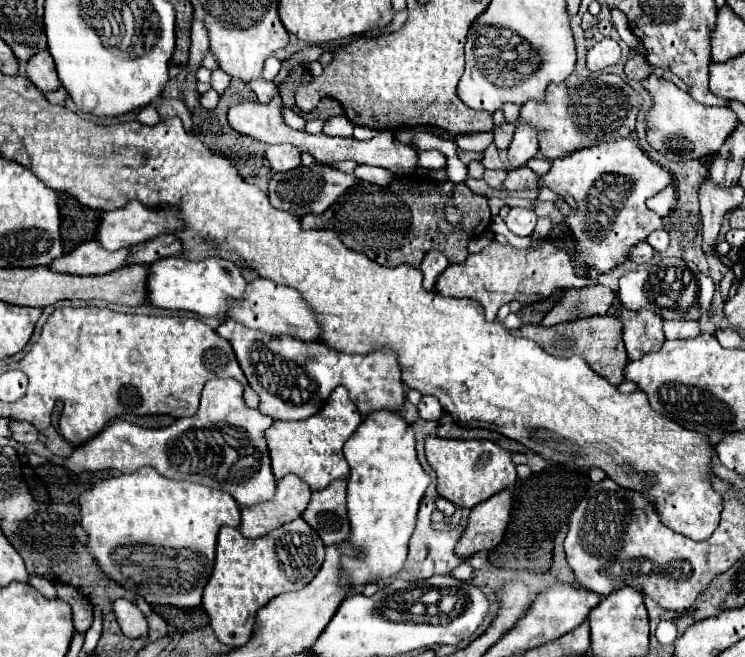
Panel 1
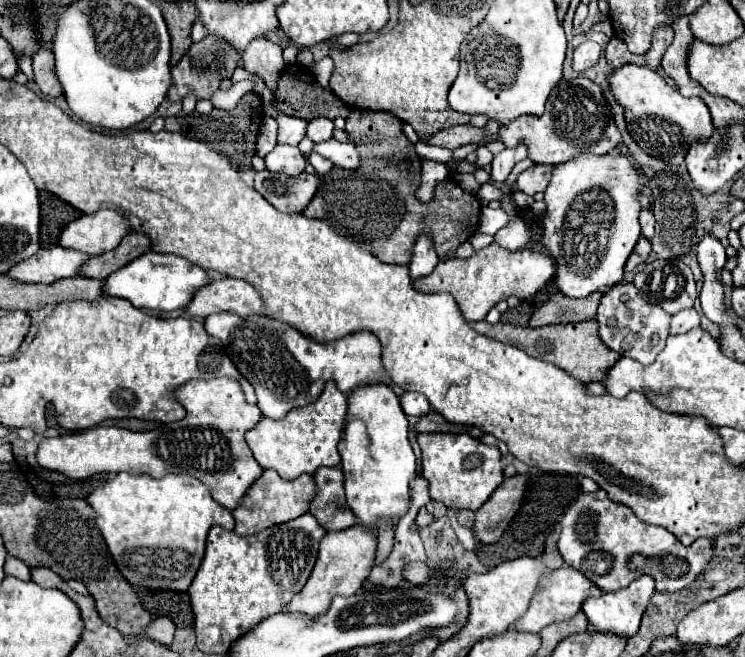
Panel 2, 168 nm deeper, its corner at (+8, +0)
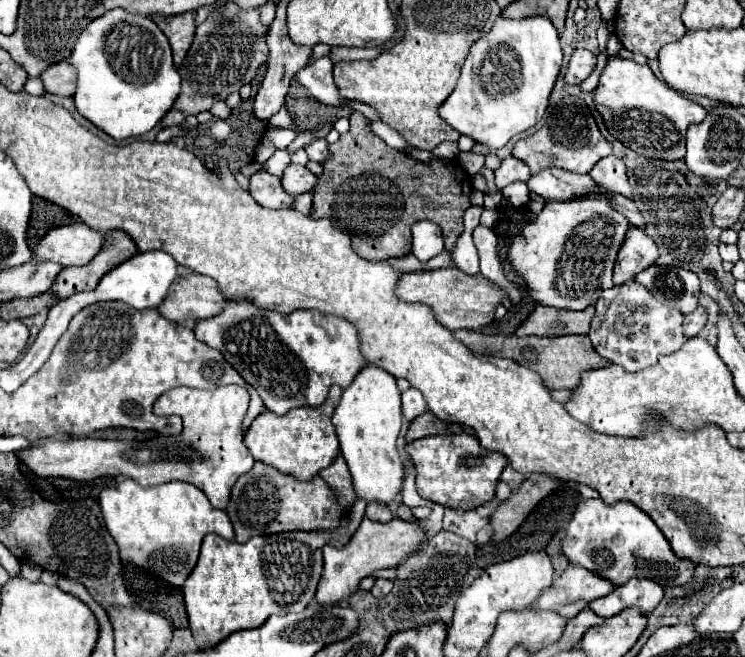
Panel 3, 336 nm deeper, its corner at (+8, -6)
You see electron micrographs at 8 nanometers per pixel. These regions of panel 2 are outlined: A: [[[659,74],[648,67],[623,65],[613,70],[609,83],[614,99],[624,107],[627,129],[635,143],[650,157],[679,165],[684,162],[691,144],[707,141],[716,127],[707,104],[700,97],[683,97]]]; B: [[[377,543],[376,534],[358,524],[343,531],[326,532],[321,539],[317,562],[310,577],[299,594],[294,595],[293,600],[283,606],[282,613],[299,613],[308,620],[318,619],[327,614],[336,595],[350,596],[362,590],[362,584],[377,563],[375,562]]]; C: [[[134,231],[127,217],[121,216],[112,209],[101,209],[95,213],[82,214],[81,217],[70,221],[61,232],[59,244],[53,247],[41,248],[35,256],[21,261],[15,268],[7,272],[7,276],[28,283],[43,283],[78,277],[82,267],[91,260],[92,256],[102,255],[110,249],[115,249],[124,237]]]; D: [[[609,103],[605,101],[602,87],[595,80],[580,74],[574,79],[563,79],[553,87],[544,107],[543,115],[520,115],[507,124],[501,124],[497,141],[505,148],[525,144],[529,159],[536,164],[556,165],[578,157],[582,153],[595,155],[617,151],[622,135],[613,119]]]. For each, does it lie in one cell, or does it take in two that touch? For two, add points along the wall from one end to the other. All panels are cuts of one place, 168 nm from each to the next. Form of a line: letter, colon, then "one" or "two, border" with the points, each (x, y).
A: one
B: one
C: two, border (59, 244), (86, 252), (91, 256)
D: one

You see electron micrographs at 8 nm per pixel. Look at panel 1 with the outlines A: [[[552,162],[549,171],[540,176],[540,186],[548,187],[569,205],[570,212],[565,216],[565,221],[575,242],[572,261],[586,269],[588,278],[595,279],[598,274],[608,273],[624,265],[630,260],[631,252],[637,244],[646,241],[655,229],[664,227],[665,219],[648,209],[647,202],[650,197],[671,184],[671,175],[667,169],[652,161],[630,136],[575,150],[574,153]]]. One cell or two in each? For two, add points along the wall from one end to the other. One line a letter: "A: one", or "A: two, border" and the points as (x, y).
A: one

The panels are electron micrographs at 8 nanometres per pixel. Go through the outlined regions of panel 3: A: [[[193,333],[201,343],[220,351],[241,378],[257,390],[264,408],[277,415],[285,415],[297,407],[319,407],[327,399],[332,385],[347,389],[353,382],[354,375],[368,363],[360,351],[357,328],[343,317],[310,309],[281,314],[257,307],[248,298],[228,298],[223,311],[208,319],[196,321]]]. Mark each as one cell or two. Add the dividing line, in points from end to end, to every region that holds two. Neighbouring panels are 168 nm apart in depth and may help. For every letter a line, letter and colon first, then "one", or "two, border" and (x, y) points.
A: one

